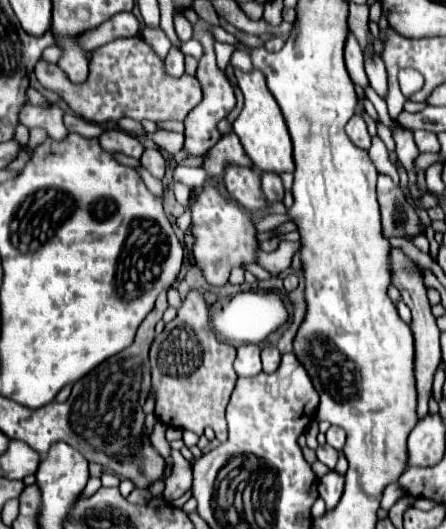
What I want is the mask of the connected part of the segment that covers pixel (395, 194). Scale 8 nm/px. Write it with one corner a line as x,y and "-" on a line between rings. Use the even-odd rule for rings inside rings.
379,175
377,199
379,199
381,225
383,225
385,237
403,237
403,235
421,233
419,217
415,215
403,191
391,181
389,175

